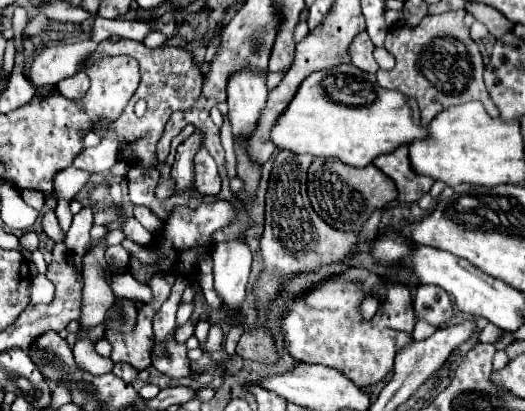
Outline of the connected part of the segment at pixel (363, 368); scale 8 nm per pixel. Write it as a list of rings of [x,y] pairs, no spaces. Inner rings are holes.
[[[349,266],[343,274],[331,276],[323,282],[319,282],[315,288],[305,290],[301,296],[295,296],[287,310],[283,312],[279,326],[283,334],[283,346],[287,352],[301,362],[311,362],[311,364],[323,364],[329,368],[339,370],[345,374],[349,380],[353,380],[359,388],[373,386],[381,382],[391,370],[393,370],[393,360],[395,354],[409,346],[413,342],[413,328],[415,328],[415,310],[413,310],[413,300],[411,300],[411,288],[399,282],[385,282],[379,274],[359,268],[359,266]],[[367,296],[377,296],[379,298],[379,310],[371,320],[365,320],[361,314],[361,302]]]

